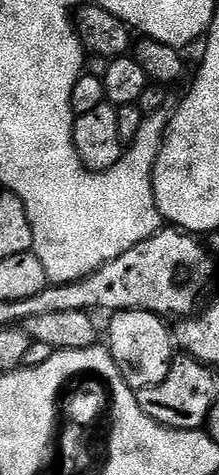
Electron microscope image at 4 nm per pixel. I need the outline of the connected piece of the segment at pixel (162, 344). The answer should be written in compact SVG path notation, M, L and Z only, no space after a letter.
M144 310L116 312L109 317L110 325L104 328L104 336L110 339L108 351L116 362L124 382L135 390L156 386L168 378L170 363L176 359L176 340L166 329L163 317Z

